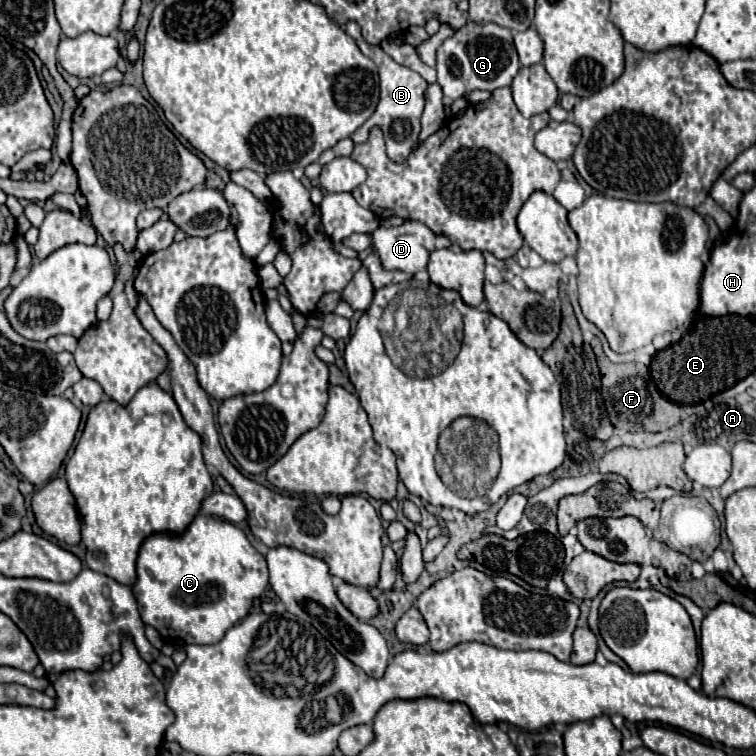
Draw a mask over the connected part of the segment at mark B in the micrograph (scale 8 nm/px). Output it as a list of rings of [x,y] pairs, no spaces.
[[[348,22],[346,24],[346,34],[356,40],[356,44],[360,46],[360,50],[368,58],[374,60],[374,64],[378,66],[378,72],[380,72],[380,100],[378,100],[378,106],[376,106],[374,114],[350,138],[356,144],[366,142],[370,128],[372,126],[380,126],[382,132],[384,132],[388,158],[392,162],[404,162],[410,156],[410,152],[412,152],[412,148],[414,148],[414,144],[416,144],[416,140],[420,136],[420,114],[424,110],[424,92],[426,92],[426,86],[428,84],[426,84],[426,80],[418,72],[414,72],[414,70],[410,70],[406,66],[396,64],[380,46],[370,46],[362,38],[360,26],[356,22]]]

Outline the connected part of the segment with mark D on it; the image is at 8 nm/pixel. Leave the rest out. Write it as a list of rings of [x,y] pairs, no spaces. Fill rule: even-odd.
[[[408,220],[402,226],[384,228],[372,232],[374,252],[386,270],[402,270],[416,274],[428,264],[428,256],[434,250],[434,232],[422,222]]]

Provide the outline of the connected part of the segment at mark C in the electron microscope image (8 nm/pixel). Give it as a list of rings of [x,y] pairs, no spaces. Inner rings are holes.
[[[196,514],[192,524],[182,534],[154,532],[142,542],[136,560],[136,582],[132,592],[138,600],[142,620],[154,626],[164,640],[172,642],[180,638],[192,644],[218,644],[228,628],[250,614],[252,600],[260,598],[266,586],[266,558],[250,544],[246,534],[226,520]]]

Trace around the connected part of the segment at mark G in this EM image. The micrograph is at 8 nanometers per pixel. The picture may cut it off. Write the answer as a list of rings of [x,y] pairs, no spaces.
[[[468,22],[464,28],[456,30],[452,38],[446,38],[436,50],[436,72],[438,84],[444,90],[444,96],[458,100],[470,90],[496,90],[510,86],[516,72],[520,70],[518,54],[512,42],[512,32],[494,22],[476,24]]]

